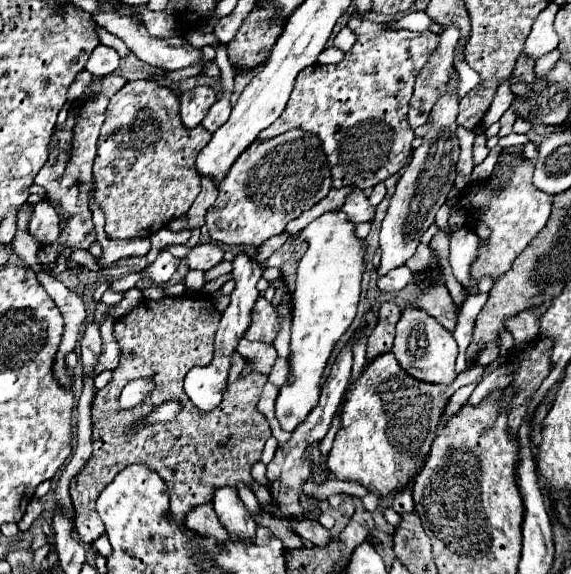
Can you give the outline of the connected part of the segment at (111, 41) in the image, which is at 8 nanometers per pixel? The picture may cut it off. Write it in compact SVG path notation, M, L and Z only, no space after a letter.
M98 27L96 31L98 31L98 37L100 37L100 43L109 47L114 47L122 58L125 58L131 53L125 43L116 35L108 33L108 31L102 29L102 27Z

